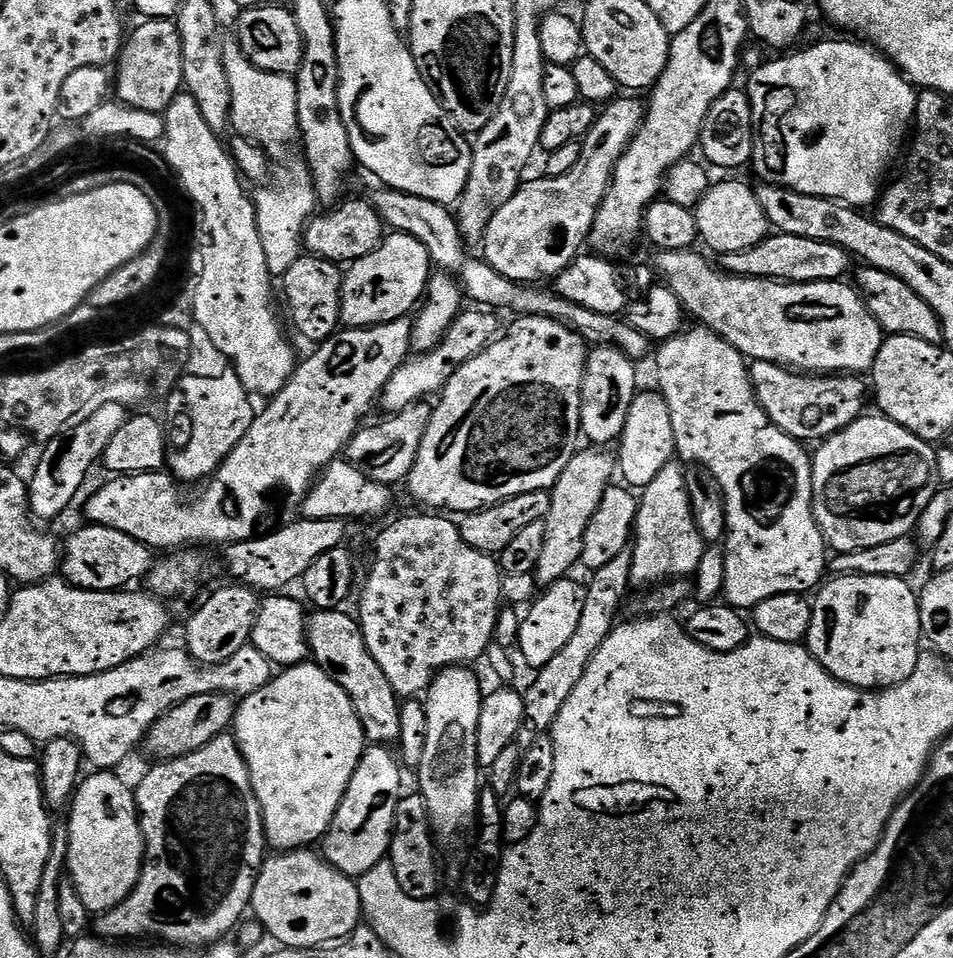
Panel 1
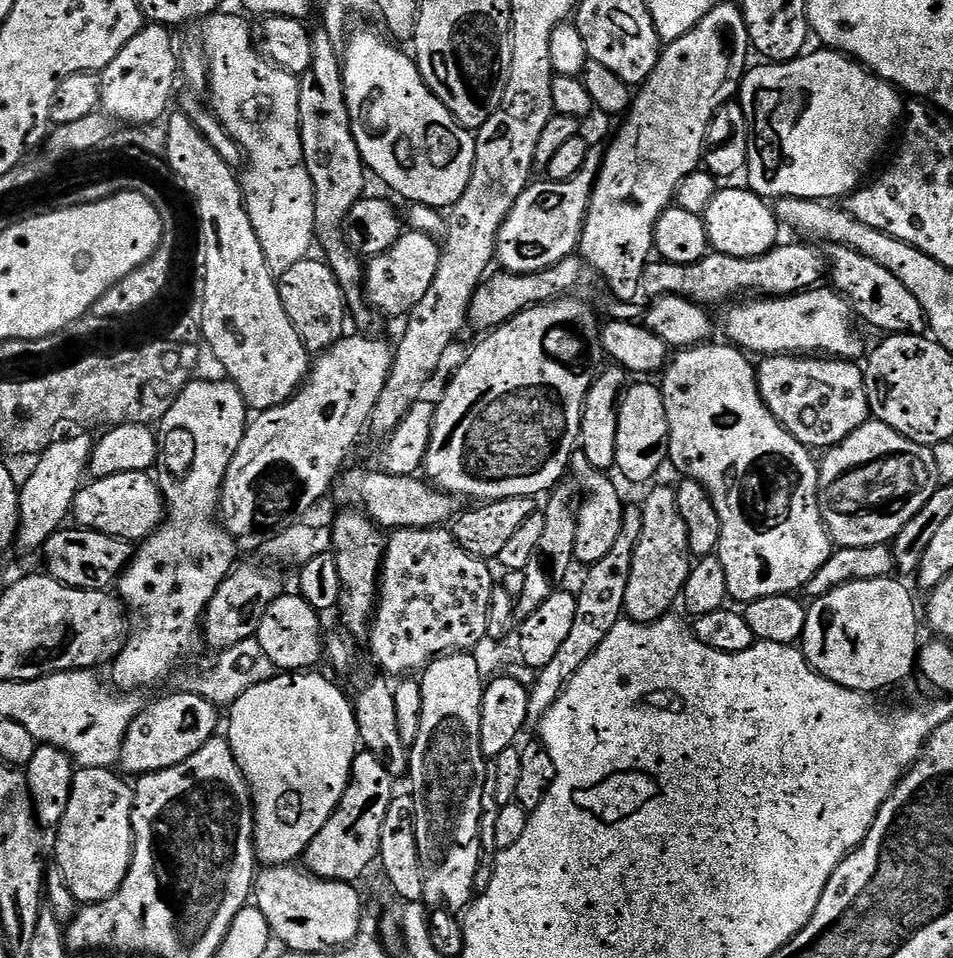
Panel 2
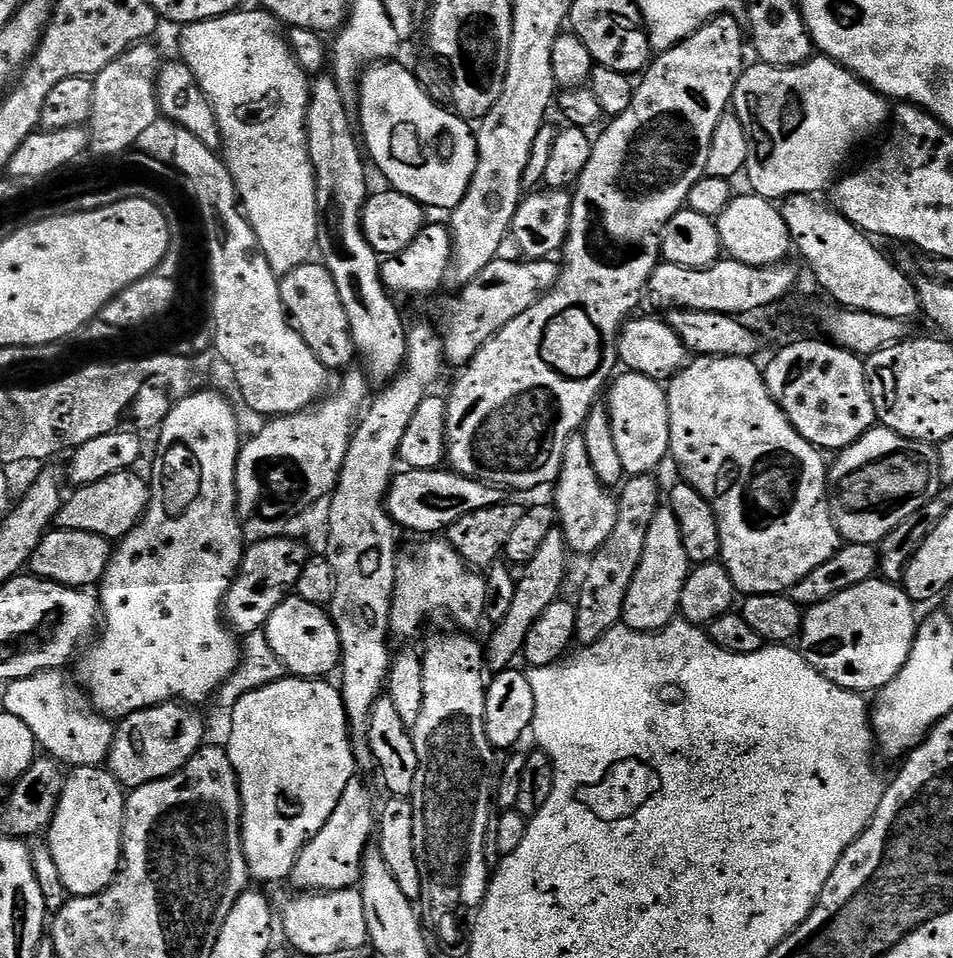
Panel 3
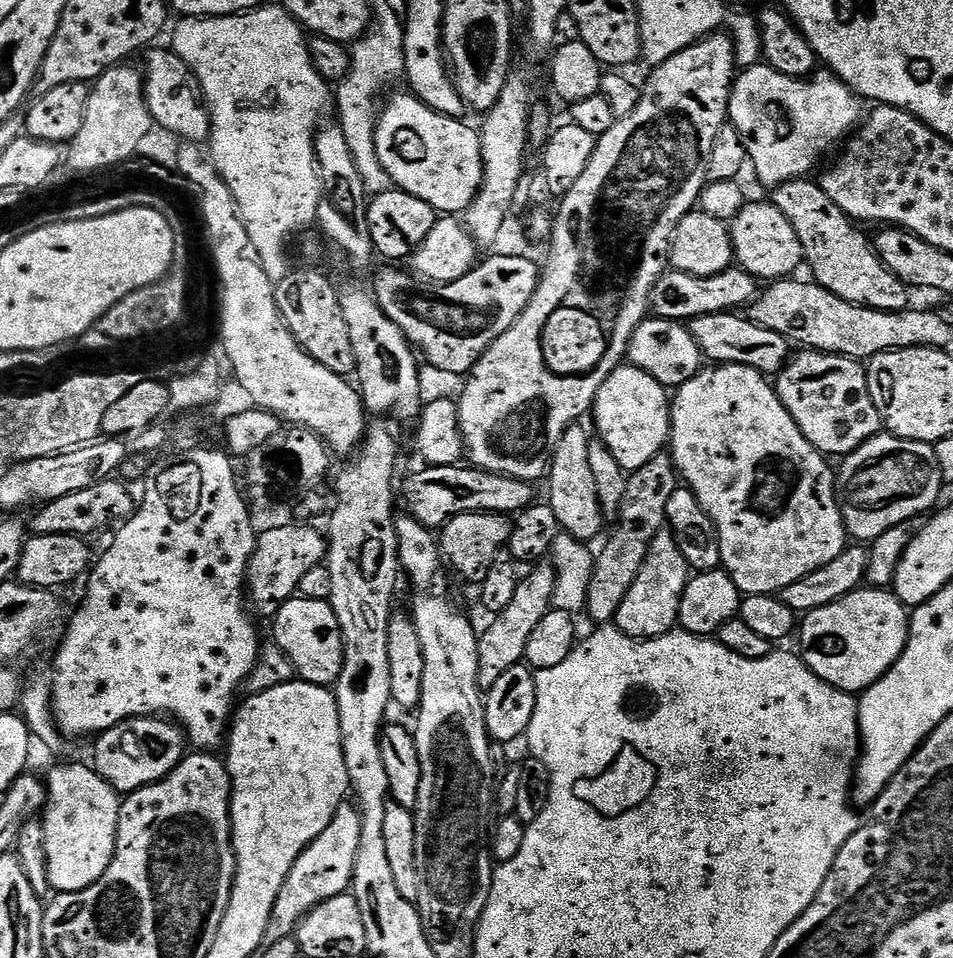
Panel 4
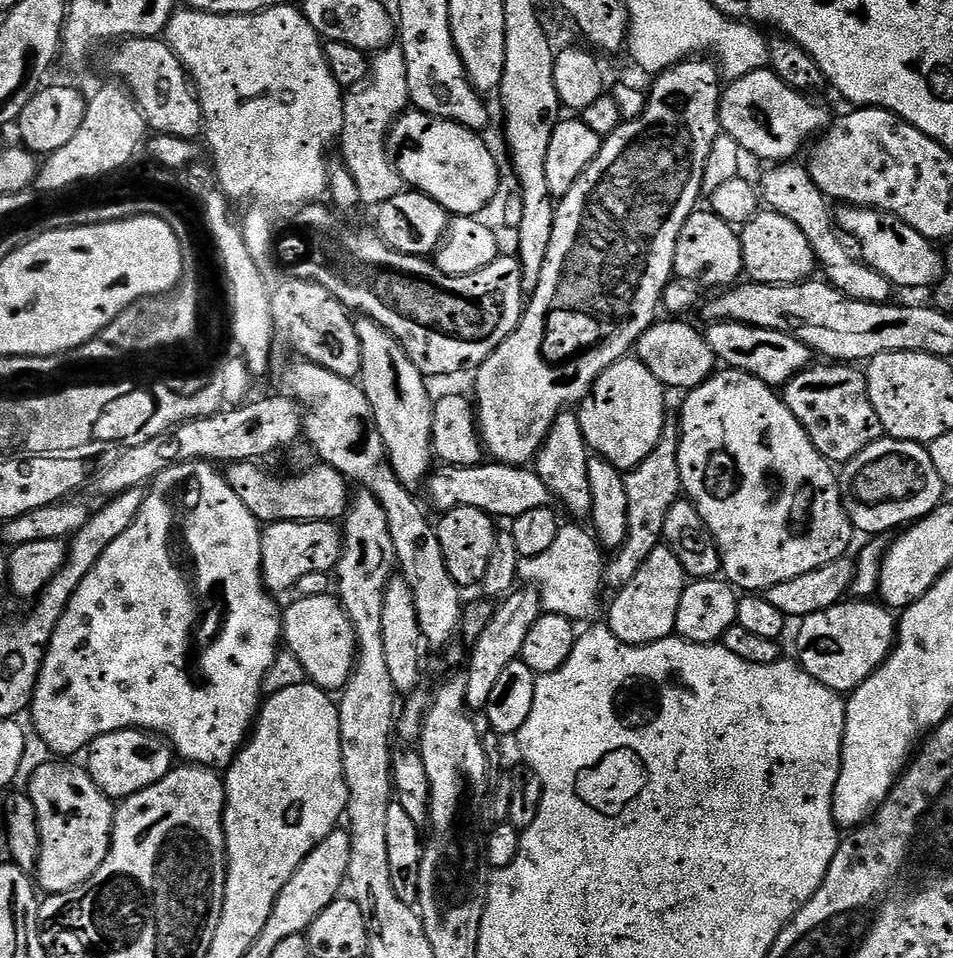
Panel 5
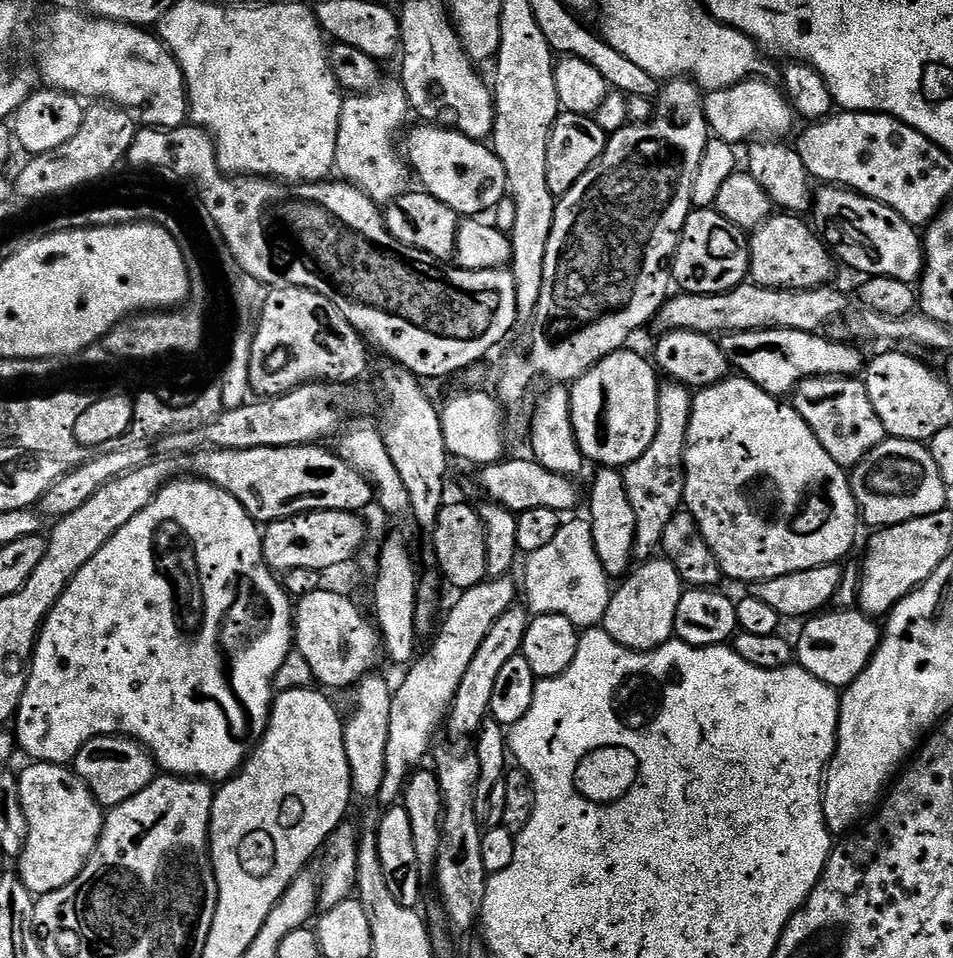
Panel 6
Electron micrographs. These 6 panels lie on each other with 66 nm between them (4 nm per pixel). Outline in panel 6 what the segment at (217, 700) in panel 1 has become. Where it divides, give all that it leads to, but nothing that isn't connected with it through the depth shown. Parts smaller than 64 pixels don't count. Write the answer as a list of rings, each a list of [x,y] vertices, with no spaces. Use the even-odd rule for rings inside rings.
[[[99,736],[78,750],[74,761],[74,771],[88,789],[94,794],[101,808],[111,810],[122,802],[134,798],[134,794],[142,794],[146,786],[150,786],[158,775],[156,761],[152,753],[137,740],[126,736]]]

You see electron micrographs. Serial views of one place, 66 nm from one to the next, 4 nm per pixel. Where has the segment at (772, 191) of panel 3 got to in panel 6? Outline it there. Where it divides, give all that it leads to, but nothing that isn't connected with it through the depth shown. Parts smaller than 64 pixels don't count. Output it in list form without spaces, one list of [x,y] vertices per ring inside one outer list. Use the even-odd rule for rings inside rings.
[[[749,78],[729,88],[722,88],[715,93],[716,116],[714,112],[714,128],[718,131],[719,139],[733,146],[745,142],[766,140],[779,141],[792,128],[794,119],[793,105],[787,95],[779,87],[767,84],[764,78]]]

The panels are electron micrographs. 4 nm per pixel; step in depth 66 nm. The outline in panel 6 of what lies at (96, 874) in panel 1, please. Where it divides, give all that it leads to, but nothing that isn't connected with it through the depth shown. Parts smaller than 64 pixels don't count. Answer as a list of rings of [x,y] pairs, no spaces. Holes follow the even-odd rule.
[[[32,762],[29,768],[19,773],[20,793],[22,794],[22,810],[26,810],[26,826],[28,838],[22,854],[18,857],[18,875],[20,880],[30,890],[33,897],[39,898],[50,894],[54,890],[62,890],[70,882],[78,878],[78,874],[88,864],[94,854],[100,835],[104,829],[105,809],[101,808],[94,794],[78,778],[78,774],[71,767],[62,764],[42,764]]]

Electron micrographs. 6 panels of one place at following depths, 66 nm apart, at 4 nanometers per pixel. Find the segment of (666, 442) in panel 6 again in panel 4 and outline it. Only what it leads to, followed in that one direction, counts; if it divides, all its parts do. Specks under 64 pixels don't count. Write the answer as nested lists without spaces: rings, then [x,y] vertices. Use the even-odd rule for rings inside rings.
[[[671,455],[655,456],[646,466],[629,475],[626,482],[626,496],[622,498],[620,514],[615,521],[616,529],[608,540],[608,545],[601,552],[595,553],[596,565],[588,587],[588,606],[586,616],[593,620],[593,625],[604,626],[615,621],[618,606],[622,606],[622,598],[634,586],[634,578],[638,578],[638,570],[642,570],[642,562],[646,562],[646,554],[650,550],[650,542],[659,532],[666,528],[666,505],[670,503],[670,494],[678,487],[678,473]]]

